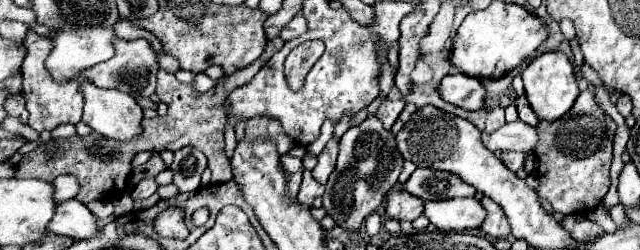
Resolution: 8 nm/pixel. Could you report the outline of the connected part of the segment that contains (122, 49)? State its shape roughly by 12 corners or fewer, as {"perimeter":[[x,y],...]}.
{"perimeter":[[120,39],[114,57],[84,69],[98,87],[134,99],[156,89],[158,61],[146,39]]}

